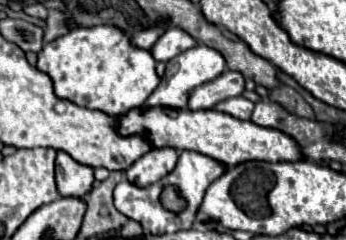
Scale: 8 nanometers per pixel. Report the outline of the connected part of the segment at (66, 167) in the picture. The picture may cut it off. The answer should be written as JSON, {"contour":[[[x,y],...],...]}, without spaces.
{"contour":[[[57,151],[57,167],[55,167],[55,177],[57,177],[57,189],[63,197],[73,195],[81,197],[91,189],[93,183],[93,167],[77,163],[69,153]]]}

